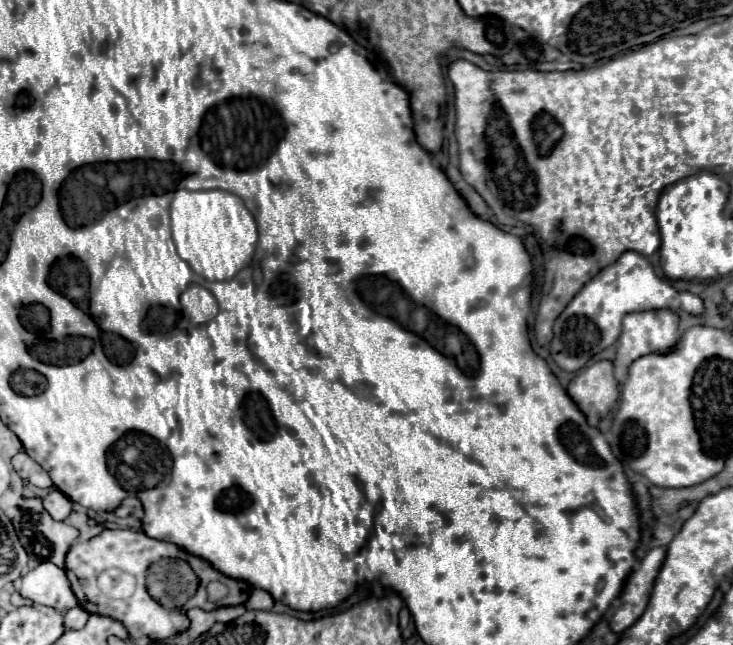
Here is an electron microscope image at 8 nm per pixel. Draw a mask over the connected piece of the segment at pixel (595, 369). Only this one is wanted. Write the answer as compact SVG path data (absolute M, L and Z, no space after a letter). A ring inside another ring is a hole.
M598 361L578 371L576 377L568 385L568 395L582 409L588 423L592 427L598 427L598 423L612 411L612 403L616 405L620 397L612 363Z

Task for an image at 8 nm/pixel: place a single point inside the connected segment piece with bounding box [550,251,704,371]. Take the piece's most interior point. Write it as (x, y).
(592, 321)

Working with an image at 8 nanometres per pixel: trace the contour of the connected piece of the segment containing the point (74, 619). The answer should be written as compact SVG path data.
M74 607L74 609L66 611L66 615L64 615L66 629L82 629L86 625L86 621L88 621L88 613L80 607Z

